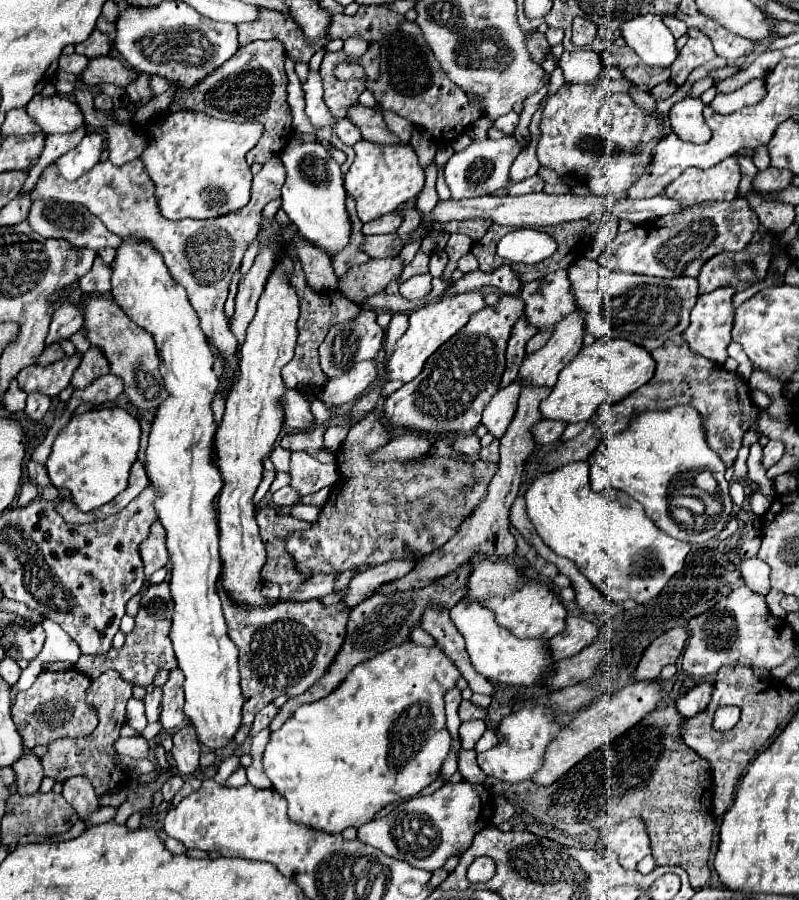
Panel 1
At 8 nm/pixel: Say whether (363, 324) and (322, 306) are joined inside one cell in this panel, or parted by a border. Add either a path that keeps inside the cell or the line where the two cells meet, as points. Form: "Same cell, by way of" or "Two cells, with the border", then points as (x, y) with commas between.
Two cells, with the border (328, 379), (320, 367), (320, 345), (334, 325), (353, 321), (363, 308)

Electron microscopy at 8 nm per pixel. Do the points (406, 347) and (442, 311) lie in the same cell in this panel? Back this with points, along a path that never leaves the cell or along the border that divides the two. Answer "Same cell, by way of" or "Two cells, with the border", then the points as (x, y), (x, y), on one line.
Same cell, by way of (406, 345), (432, 332)

